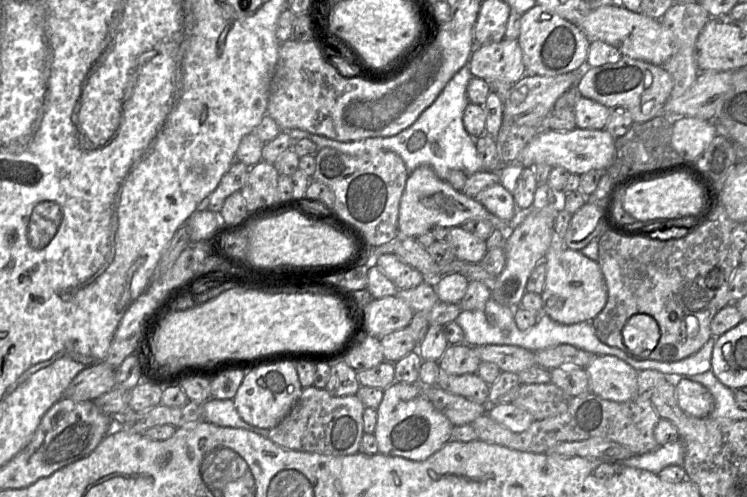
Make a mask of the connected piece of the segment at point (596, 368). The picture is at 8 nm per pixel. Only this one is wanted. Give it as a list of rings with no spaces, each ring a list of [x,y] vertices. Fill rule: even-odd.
[[[597,355],[585,370],[589,391],[602,399],[626,402],[639,394],[638,371],[616,356]]]

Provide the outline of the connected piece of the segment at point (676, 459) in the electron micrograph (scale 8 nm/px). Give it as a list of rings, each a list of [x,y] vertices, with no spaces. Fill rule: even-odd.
[[[678,438],[675,441],[657,447],[655,450],[642,454],[634,455],[622,461],[609,461],[650,471],[658,474],[663,468],[669,465],[684,464],[685,447],[683,442]]]

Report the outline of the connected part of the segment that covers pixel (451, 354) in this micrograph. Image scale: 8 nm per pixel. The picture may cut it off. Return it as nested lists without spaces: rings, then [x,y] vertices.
[[[465,343],[449,345],[438,362],[442,373],[448,375],[476,373],[480,363],[474,347]]]

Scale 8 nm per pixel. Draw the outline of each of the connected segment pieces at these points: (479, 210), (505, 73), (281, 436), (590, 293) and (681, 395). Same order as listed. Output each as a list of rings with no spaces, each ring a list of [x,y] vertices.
[[[421,165],[409,174],[404,192],[400,200],[398,215],[399,236],[418,237],[432,228],[442,226],[451,228],[461,226],[466,220],[487,220],[493,228],[508,231],[510,225],[496,215],[490,213],[476,199],[467,196],[462,191],[455,190],[434,170],[427,165]]]
[[[503,39],[489,45],[476,45],[468,66],[473,77],[485,81],[516,83],[526,74],[518,40]]]
[[[325,388],[302,389],[302,394],[289,413],[272,429],[268,438],[285,449],[316,452],[323,455],[351,455],[359,452],[364,434],[365,406],[357,395],[333,396]]]
[[[555,242],[547,250],[544,259],[546,278],[541,293],[543,312],[554,321],[571,325],[583,321],[591,322],[607,302],[607,287],[597,261]]]
[[[683,377],[676,383],[675,392],[679,407],[691,416],[705,418],[713,410],[712,394],[698,382]]]

